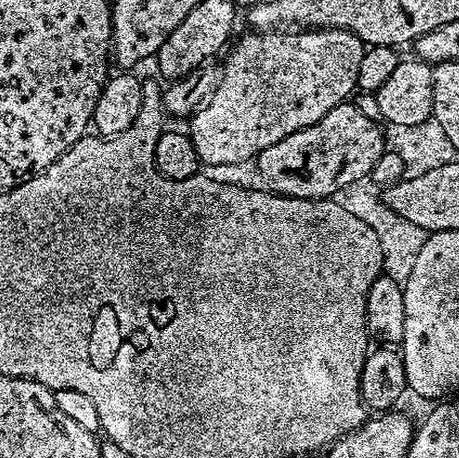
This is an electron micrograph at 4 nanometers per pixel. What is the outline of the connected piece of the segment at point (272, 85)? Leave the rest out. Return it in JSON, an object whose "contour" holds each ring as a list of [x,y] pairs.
{"contour":[[[300,31],[297,33],[300,33],[297,37],[252,37],[249,41],[242,42],[241,45],[234,46],[235,44],[233,44],[227,50],[227,53],[229,52],[228,58],[225,59],[224,66],[220,69],[220,82],[217,83],[216,90],[209,95],[208,102],[205,105],[203,102],[191,114],[190,120],[187,122],[189,125],[186,126],[188,138],[192,141],[192,147],[196,152],[197,158],[203,164],[205,161],[205,166],[211,167],[222,163],[252,161],[262,151],[266,151],[266,147],[286,139],[286,135],[290,135],[294,131],[302,131],[314,123],[318,123],[318,119],[322,119],[322,115],[326,115],[326,111],[330,111],[335,105],[345,104],[351,98],[348,96],[354,93],[356,89],[356,72],[362,63],[362,55],[366,48],[364,42],[354,36],[353,33],[347,31]]]}

